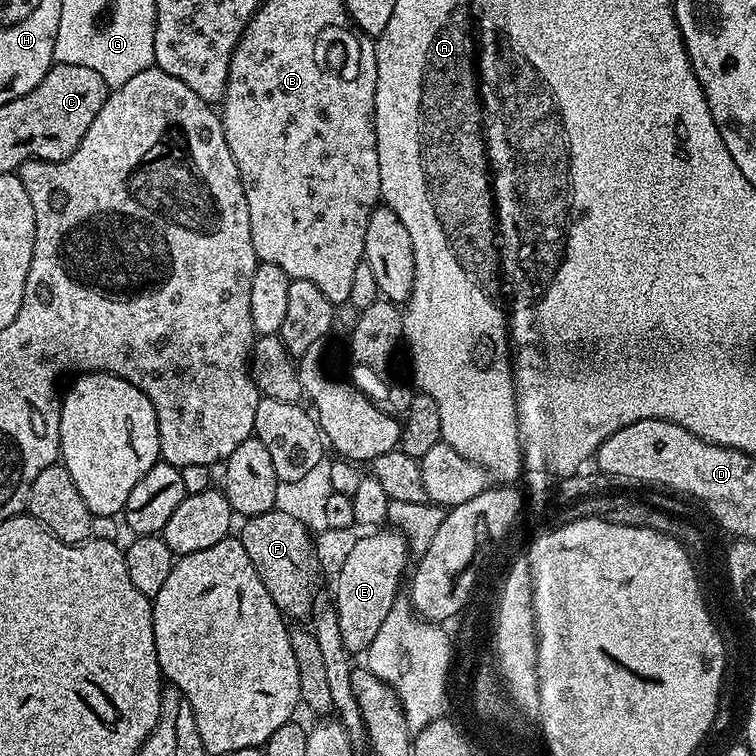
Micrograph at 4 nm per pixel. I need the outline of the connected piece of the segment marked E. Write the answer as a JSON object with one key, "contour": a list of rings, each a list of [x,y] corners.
{"contour":[[[380,526],[369,532],[372,532],[369,536],[353,542],[352,549],[345,554],[344,561],[340,564],[340,573],[336,576],[334,603],[338,614],[338,626],[342,630],[344,649],[350,654],[367,653],[370,642],[374,642],[374,637],[378,635],[378,626],[386,622],[386,614],[401,595],[400,579],[404,576],[404,567],[408,564],[408,556],[410,557],[410,549],[404,533],[395,527]]]}

